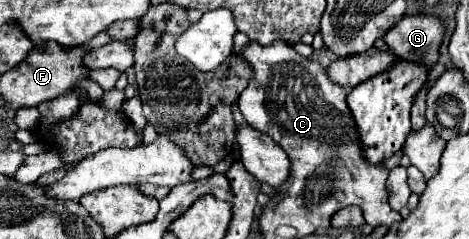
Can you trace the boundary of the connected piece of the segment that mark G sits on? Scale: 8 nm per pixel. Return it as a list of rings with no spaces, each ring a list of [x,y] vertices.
[[[405,16],[389,34],[387,46],[407,62],[433,68],[439,60],[439,46],[445,38],[445,24],[435,16]]]

